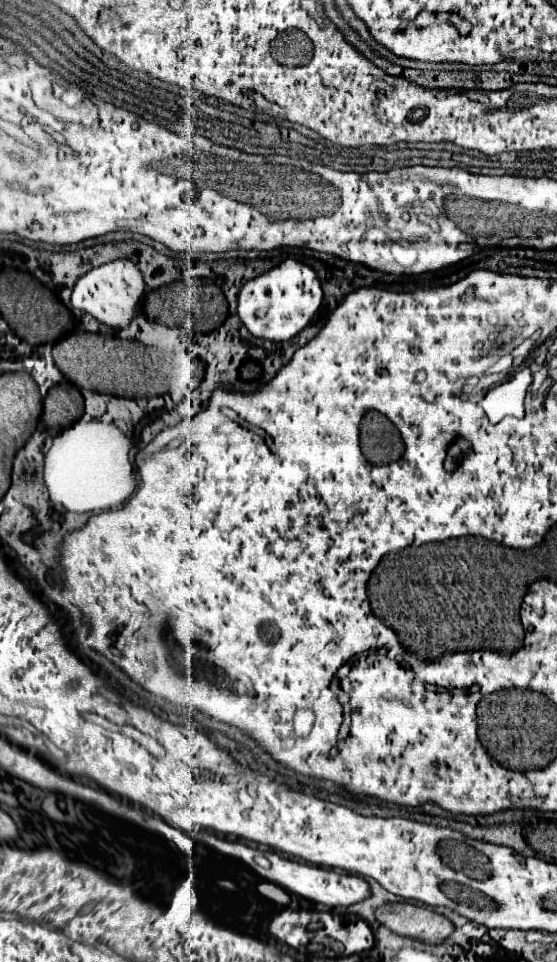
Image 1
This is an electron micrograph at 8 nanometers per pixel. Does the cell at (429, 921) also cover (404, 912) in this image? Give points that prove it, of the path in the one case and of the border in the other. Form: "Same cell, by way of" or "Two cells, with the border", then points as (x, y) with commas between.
Same cell, by way of (414, 925)

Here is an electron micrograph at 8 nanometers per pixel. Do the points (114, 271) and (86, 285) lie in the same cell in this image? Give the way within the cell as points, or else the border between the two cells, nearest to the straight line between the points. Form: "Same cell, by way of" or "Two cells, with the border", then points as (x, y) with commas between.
Same cell, by way of (100, 274)

